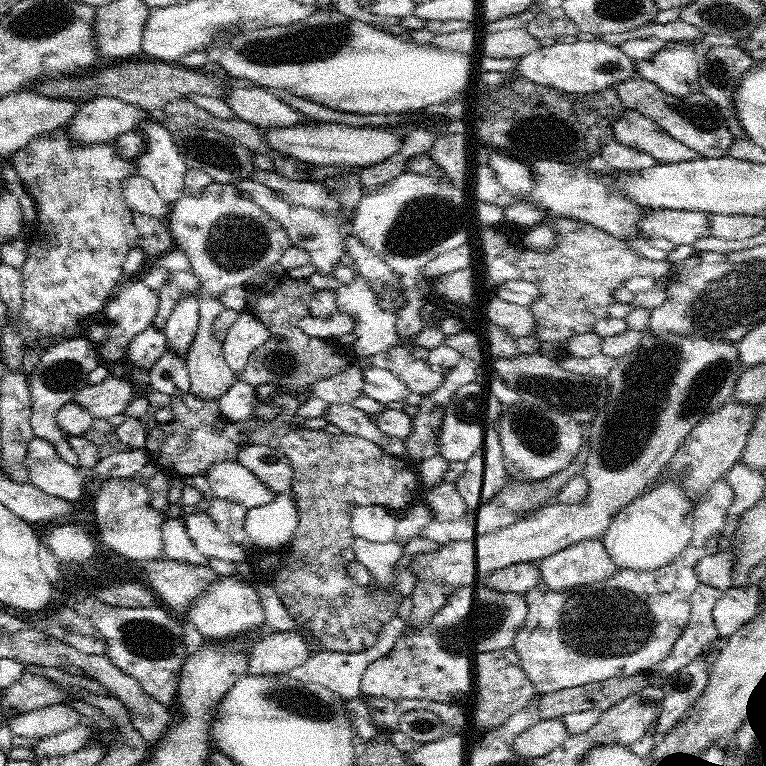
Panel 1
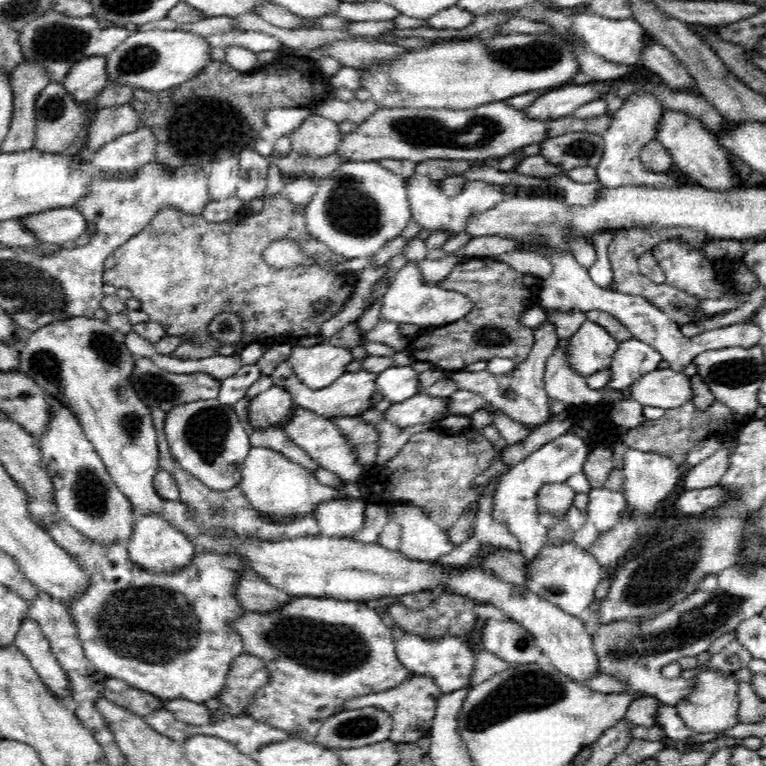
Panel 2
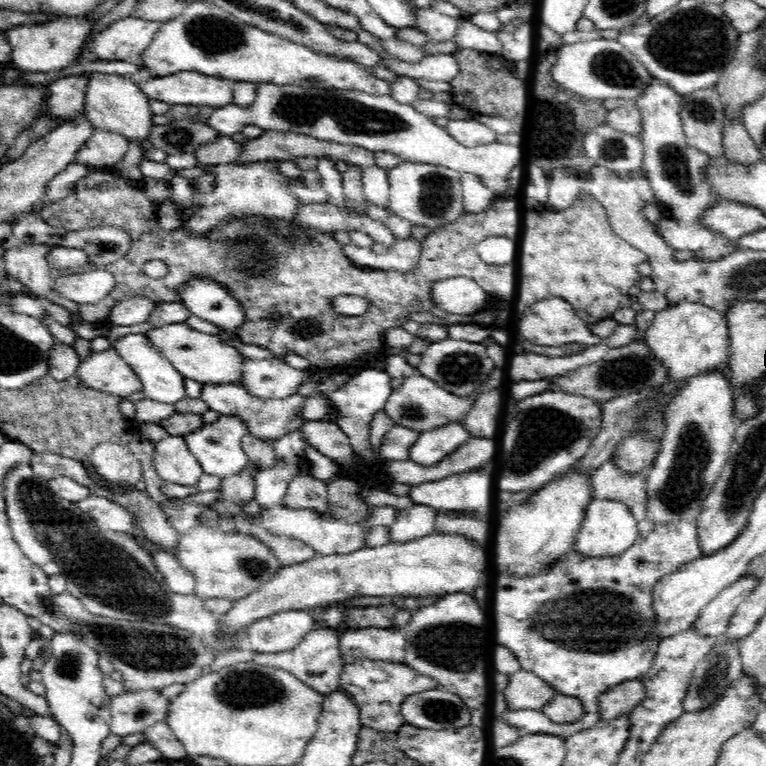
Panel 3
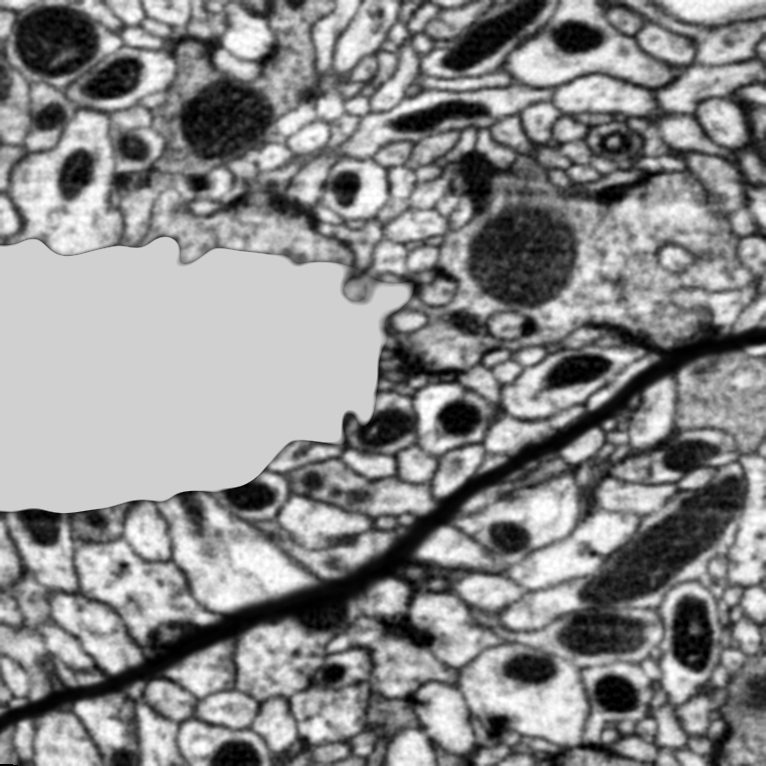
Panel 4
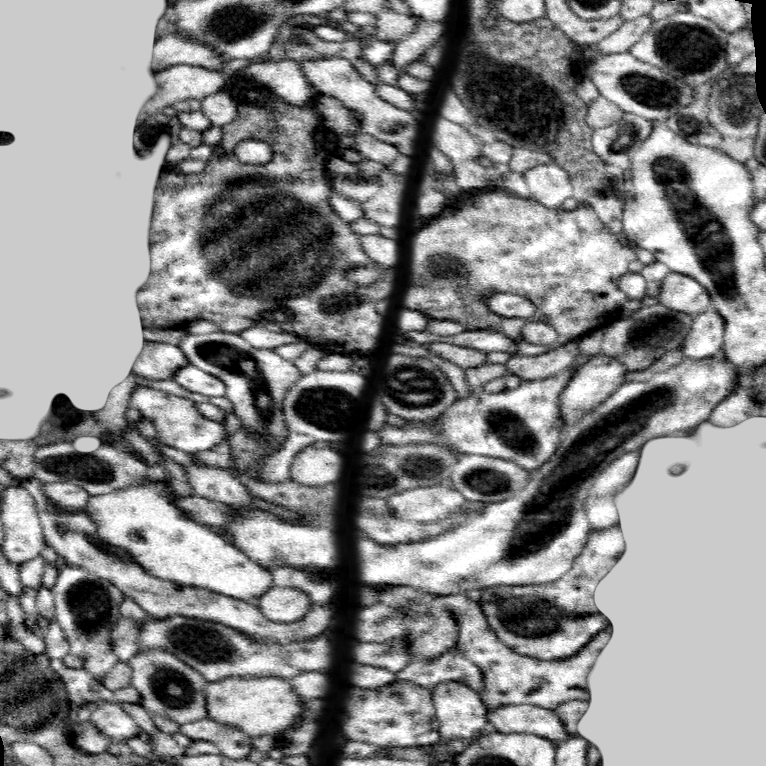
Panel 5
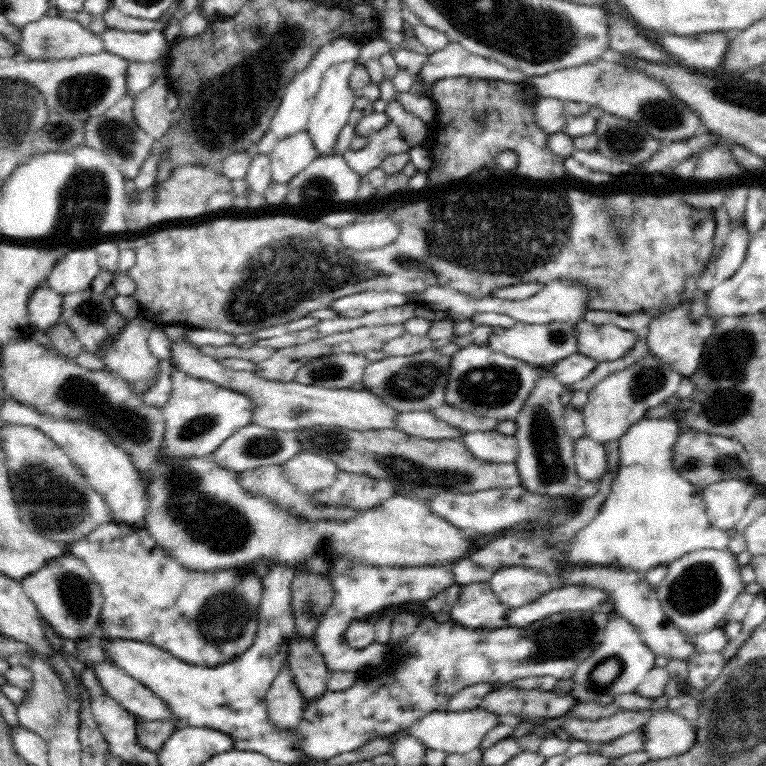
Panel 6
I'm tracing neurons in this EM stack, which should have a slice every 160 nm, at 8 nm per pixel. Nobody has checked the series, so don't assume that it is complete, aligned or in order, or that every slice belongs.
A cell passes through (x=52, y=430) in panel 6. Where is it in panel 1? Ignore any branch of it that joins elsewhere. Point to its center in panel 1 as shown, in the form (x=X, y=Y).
(x=587, y=562)

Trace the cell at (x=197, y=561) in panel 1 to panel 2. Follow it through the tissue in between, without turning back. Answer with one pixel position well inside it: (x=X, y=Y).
(x=605, y=507)

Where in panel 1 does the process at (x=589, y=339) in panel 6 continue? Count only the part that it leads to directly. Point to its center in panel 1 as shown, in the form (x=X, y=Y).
(x=113, y=397)

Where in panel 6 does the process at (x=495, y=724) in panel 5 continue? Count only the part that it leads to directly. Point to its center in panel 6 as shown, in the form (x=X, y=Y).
(x=187, y=748)

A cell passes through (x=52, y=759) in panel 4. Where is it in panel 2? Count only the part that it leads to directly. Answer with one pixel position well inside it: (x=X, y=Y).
(x=17, y=704)

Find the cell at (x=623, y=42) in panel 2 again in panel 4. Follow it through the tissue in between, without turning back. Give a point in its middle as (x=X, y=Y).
(x=652, y=39)

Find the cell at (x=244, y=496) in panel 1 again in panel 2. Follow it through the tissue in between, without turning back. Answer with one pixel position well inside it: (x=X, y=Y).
(x=515, y=498)

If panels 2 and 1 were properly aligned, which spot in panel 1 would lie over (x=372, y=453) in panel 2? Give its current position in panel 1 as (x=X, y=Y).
(x=400, y=452)

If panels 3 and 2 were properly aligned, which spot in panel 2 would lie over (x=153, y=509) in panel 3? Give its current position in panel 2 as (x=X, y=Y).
(x=620, y=503)

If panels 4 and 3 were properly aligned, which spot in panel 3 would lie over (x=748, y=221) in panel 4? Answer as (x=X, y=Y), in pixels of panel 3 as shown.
(x=29, y=207)

